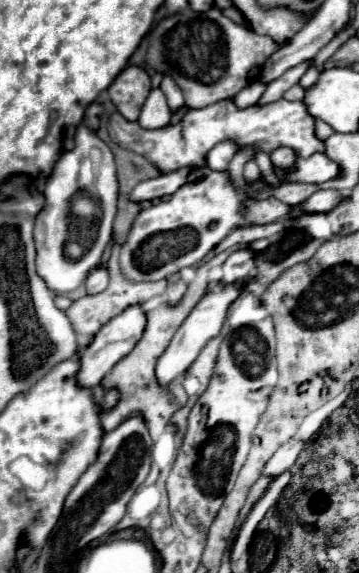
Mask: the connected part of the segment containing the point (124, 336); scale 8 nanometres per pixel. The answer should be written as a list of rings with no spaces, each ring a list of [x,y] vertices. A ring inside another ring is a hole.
[[[139,305],[127,307],[121,315],[113,317],[107,325],[103,325],[97,335],[91,339],[91,343],[79,353],[79,371],[77,371],[77,381],[81,387],[97,387],[101,383],[101,379],[111,371],[111,367],[121,361],[137,343],[137,339],[141,337],[145,327],[145,313]],[[87,377],[87,379],[81,379]]]

